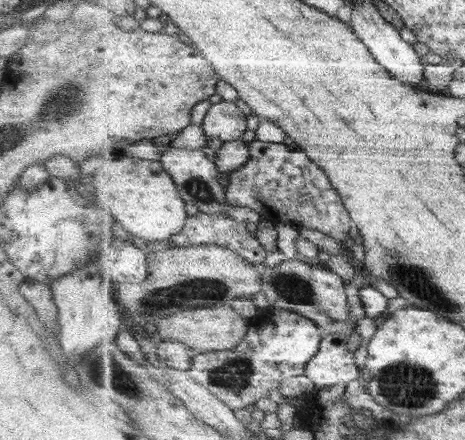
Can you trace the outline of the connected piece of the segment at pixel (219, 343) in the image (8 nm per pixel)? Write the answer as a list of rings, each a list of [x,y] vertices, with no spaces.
[[[230,306],[193,308],[162,318],[159,322],[159,335],[162,340],[182,342],[201,353],[237,348],[246,338],[251,323],[250,319],[244,318]]]

